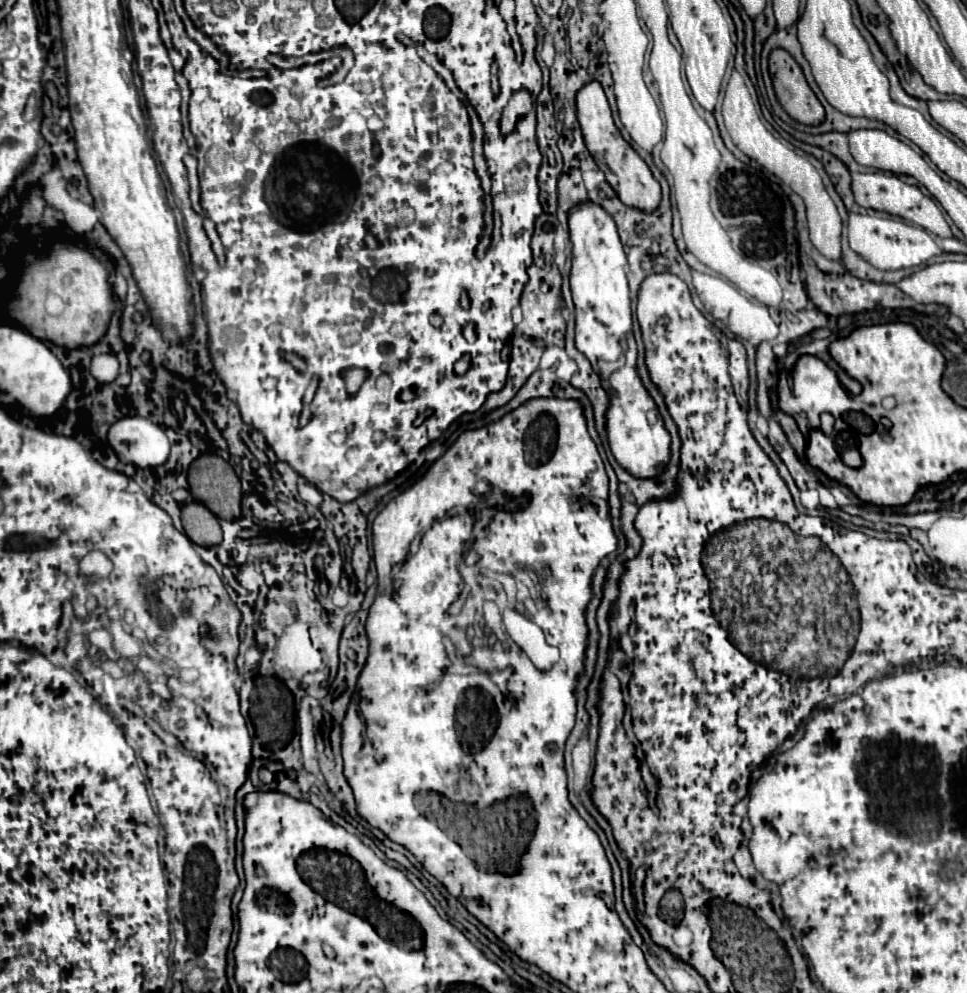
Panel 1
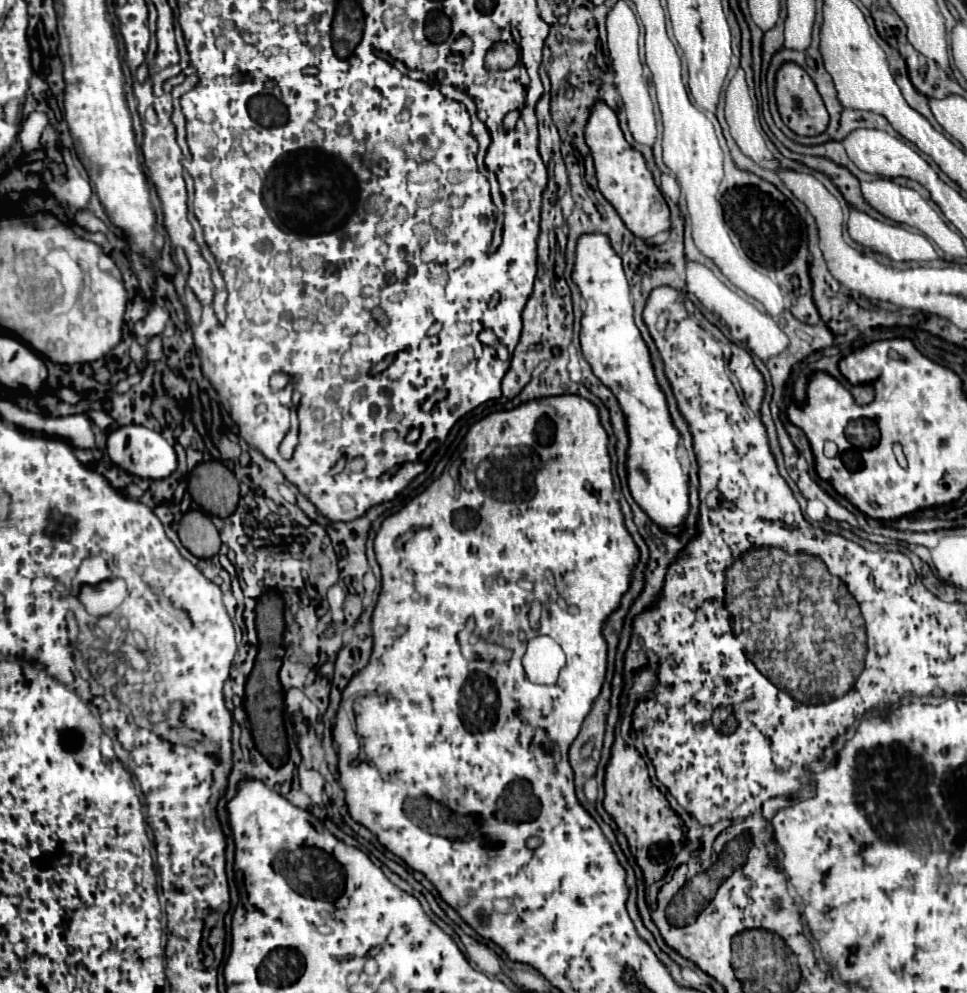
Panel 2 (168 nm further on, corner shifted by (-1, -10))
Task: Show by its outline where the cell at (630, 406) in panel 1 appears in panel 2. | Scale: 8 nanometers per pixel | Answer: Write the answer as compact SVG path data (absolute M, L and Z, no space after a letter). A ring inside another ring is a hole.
M584 234L578 240L572 278L586 300L580 332L582 354L600 382L614 392L626 414L630 436L628 486L632 498L660 530L678 536L684 530L684 520L690 510L688 476L682 472L676 456L680 432L670 418L666 396L658 386L648 346L634 324L628 280L622 270L622 260L612 250L608 236Z

